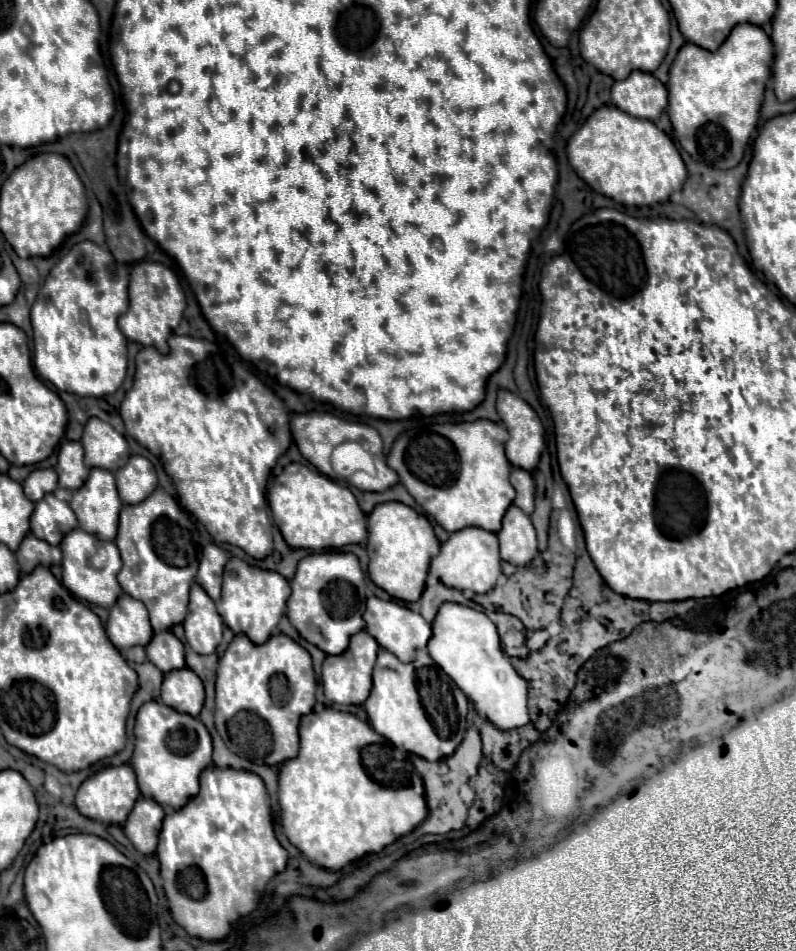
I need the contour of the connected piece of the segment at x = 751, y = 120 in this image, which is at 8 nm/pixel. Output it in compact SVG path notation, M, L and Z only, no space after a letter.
M738 24L734 26L734 32L726 38L726 42L716 50L704 50L696 44L684 44L670 68L670 80L668 80L668 116L674 126L674 136L680 142L680 146L698 162L704 162L714 168L734 168L742 156L744 146L752 134L752 130L758 124L758 112L764 98L766 80L770 76L774 50L770 44L770 36L754 24Z

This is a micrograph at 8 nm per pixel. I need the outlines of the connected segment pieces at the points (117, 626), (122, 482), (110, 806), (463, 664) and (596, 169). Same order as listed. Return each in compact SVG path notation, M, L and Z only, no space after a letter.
M122 594L110 608L106 634L116 648L130 648L136 644L146 646L154 634L146 606L140 600Z
M132 454L128 462L116 470L116 488L124 504L138 504L158 486L156 470L148 458Z
M120 764L120 766L108 766L88 780L84 780L76 792L76 808L82 816L86 818L98 818L108 824L124 824L126 816L130 814L130 808L134 806L134 800L140 796L138 782L134 776L134 770L130 764Z
M444 602L432 622L428 654L458 684L468 700L474 702L480 716L486 716L492 724L498 724L498 728L518 728L528 724L526 680L518 676L502 652L496 626L486 614L456 602Z
M612 104L592 112L584 126L570 136L566 154L570 166L592 190L624 206L664 202L672 192L682 190L686 180L686 166L670 136L652 120L634 118Z

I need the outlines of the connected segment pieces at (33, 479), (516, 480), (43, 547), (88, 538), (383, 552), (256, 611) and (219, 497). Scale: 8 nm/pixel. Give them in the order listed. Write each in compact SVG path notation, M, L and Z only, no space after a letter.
M46 468L46 470L34 470L24 482L22 488L26 492L26 498L32 502L38 502L44 498L44 494L54 492L58 488L58 476L54 472L54 468Z
M512 468L510 482L516 490L514 504L518 504L518 508L522 508L526 514L532 514L532 510L534 510L534 480L532 480L530 472L526 472L522 468Z
M26 534L16 550L16 558L22 574L32 572L38 564L50 566L52 564L50 544L46 544L46 540L38 540L34 534Z
M76 528L74 532L68 532L64 536L60 550L62 550L64 586L80 600L88 600L92 604L110 608L110 604L114 604L114 600L122 594L122 588L116 582L116 574L120 572L120 566L122 566L116 544L110 540L102 540L90 532L84 532L82 528Z
M402 502L378 504L368 514L368 576L370 580L386 590L392 598L404 602L416 602L424 590L430 560L440 552L440 542L424 514Z
M234 556L226 564L222 600L218 602L218 612L224 624L232 628L236 634L246 634L254 644L264 644L272 636L278 620L282 618L288 596L290 596L290 582L282 574L250 566L242 558Z
M172 334L168 344L168 354L160 354L150 346L142 348L136 356L134 384L120 406L126 434L148 448L150 454L160 458L166 474L172 478L180 494L182 506L206 526L214 542L238 546L254 558L264 558L273 551L270 532L272 524L268 518L268 502L264 498L264 490L270 470L292 442L288 412L280 406L276 408L276 420L272 418L272 406L282 404L282 400L236 356L227 357L233 374L232 388L218 398L212 398L190 383L190 370L210 353L210 349L209 352L206 349L210 341Z

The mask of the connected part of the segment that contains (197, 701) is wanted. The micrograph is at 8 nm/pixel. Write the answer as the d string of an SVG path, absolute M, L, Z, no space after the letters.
M190 668L172 670L164 676L160 700L172 708L178 708L178 712L190 712L190 716L198 716L204 704L202 680Z

